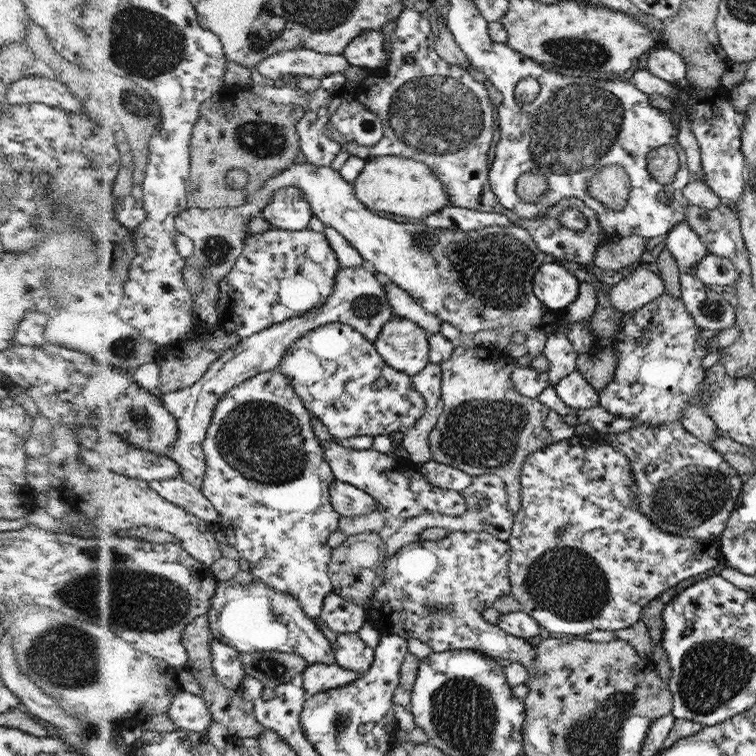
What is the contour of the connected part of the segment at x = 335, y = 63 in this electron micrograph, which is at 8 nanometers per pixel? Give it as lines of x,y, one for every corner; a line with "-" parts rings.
292,48
283,49
263,60
258,70
263,76
274,80
302,74
323,79
343,73
349,65
345,54
322,54
311,48

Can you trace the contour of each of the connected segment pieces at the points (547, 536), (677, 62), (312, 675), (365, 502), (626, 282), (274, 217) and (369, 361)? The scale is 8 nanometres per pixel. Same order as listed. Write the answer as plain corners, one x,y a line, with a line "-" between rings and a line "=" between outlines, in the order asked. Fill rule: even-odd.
576,433
571,439
549,444
528,455
522,468
522,505
515,513
511,537
507,543
511,545
511,583
512,597
522,606
522,611
536,620
536,624
544,626
545,635
555,634
589,634
592,630
616,631
629,628
640,622
642,610
648,602
658,599
661,594
676,587
682,580
692,576
700,576
722,562
722,544
718,538
697,539
678,536
654,524
648,516
635,505
637,482
633,477
631,460
625,452
604,443
597,433
580,435
=
663,45
650,50
642,65
654,76
674,83
684,81
687,67
687,63
679,54
=
316,664
311,665
303,675
304,687
309,697
332,688
340,688
354,683
360,678
360,673
348,670
338,664
=
335,480
331,488
332,500
335,507
343,516
360,516
370,514
379,508
379,501
348,481
=
640,265
615,285
607,285
612,306
621,313
641,309
665,293
665,284
657,269
=
284,188
276,192
274,200
263,210
276,229
299,231
310,229
315,216
311,201
300,188
=
326,324
310,331
293,344
280,368
291,378
296,394
306,402
313,416
320,419
340,442
354,436
392,436
395,432
404,433
414,427
427,410
427,402
414,387
411,376
388,366
378,354
374,343
349,324

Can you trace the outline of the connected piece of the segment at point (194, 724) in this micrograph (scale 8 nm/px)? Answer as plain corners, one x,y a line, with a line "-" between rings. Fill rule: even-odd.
182,691
176,695
170,713
180,729
208,734
215,718
208,701
199,694

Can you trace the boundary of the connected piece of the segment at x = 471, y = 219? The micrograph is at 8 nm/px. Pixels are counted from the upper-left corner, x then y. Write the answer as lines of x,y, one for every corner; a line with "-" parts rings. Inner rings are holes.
446,205
423,218
426,225
434,228
447,228
453,231
475,231
486,227
514,225
502,214
485,213
469,208

